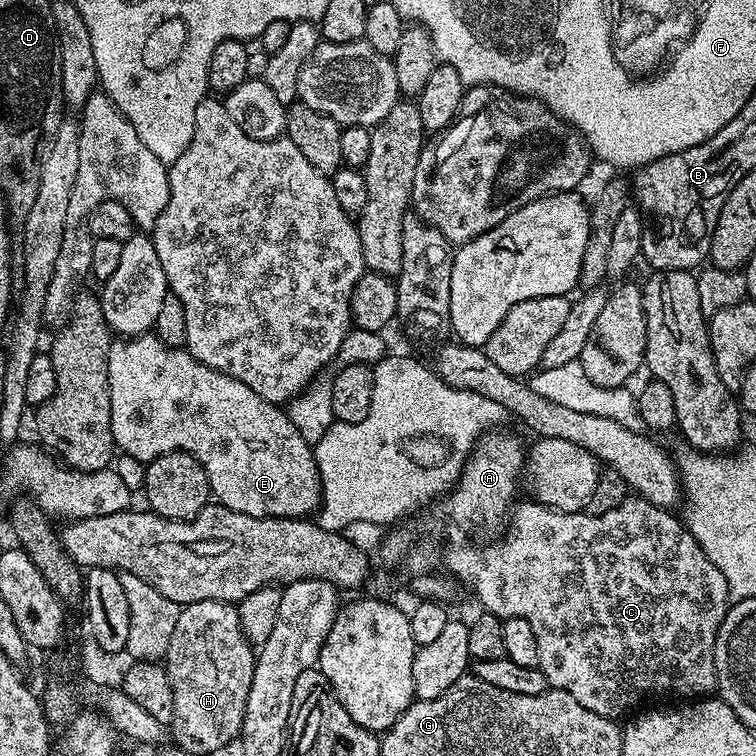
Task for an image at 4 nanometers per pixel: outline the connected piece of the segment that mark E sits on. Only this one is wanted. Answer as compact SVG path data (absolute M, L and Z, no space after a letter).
M155 334L113 343L108 353L108 385L112 442L121 453L143 462L167 452L190 453L206 470L211 495L242 514L308 518L319 509L322 485L313 445L301 438L281 405L262 399L250 386L198 362L184 348L169 348Z

